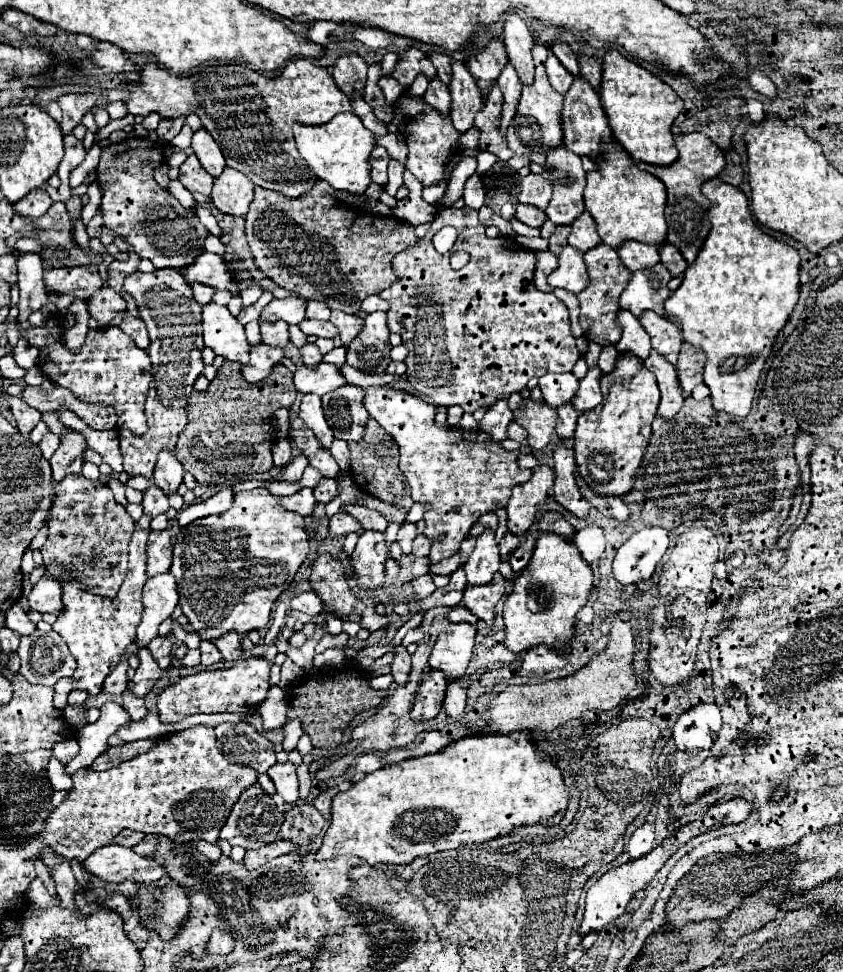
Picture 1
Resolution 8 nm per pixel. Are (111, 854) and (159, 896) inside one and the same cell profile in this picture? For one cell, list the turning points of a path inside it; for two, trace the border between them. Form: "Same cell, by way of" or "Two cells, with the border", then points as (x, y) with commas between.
Two cells, with the border (93, 876), (99, 877), (102, 881), (105, 881), (106, 883), (113, 884), (123, 883), (124, 881), (133, 881), (137, 884), (156, 883)

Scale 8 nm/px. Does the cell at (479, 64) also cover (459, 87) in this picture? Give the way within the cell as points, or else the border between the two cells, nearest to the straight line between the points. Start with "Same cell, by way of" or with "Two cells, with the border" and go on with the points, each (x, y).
Two cells, with the border (467, 64), (469, 72), (472, 74), (472, 77), (474, 77), (474, 79), (476, 80), (476, 83), (480, 86), (484, 98)

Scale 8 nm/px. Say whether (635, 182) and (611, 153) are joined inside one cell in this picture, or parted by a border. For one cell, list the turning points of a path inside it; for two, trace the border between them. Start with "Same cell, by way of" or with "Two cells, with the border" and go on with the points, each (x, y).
Same cell, by way of (624, 167)

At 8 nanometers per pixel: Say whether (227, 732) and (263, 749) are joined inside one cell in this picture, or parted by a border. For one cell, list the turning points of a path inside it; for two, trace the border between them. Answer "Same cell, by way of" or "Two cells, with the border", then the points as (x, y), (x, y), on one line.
Same cell, by way of (253, 748)

